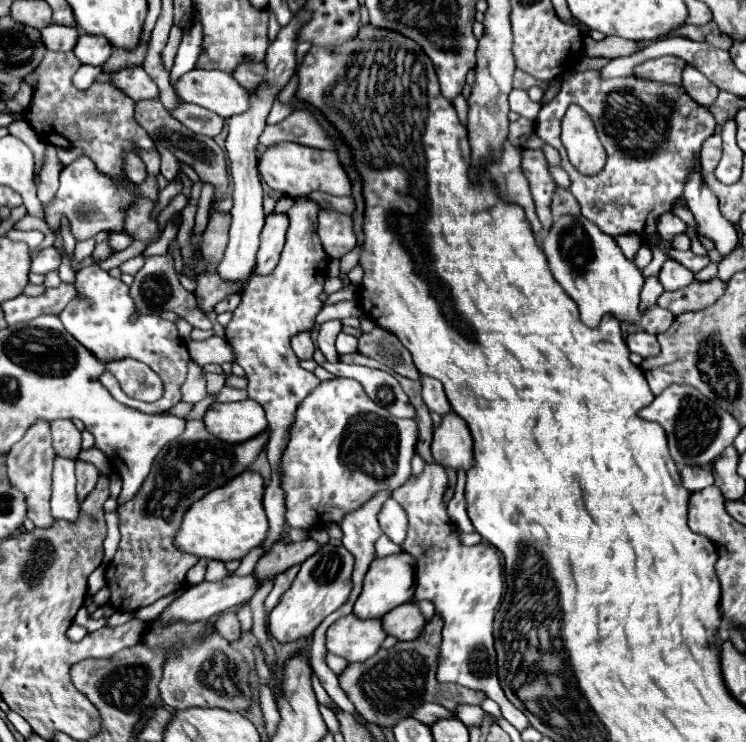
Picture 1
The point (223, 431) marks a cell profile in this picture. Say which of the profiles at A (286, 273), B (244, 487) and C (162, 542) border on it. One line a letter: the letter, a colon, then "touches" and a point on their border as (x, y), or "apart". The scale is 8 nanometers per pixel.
A: touches (263, 409)
B: apart
C: touches (226, 441)

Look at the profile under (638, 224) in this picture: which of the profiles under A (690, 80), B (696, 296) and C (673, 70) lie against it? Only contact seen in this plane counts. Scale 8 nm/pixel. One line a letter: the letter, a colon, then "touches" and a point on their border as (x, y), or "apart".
A: touches (692, 97)
B: apart
C: touches (655, 80)

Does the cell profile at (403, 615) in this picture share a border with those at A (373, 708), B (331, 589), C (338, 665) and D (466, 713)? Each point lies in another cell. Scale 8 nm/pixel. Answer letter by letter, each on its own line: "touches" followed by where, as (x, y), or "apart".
A: touches (416, 637)
B: apart
C: apart
D: apart

